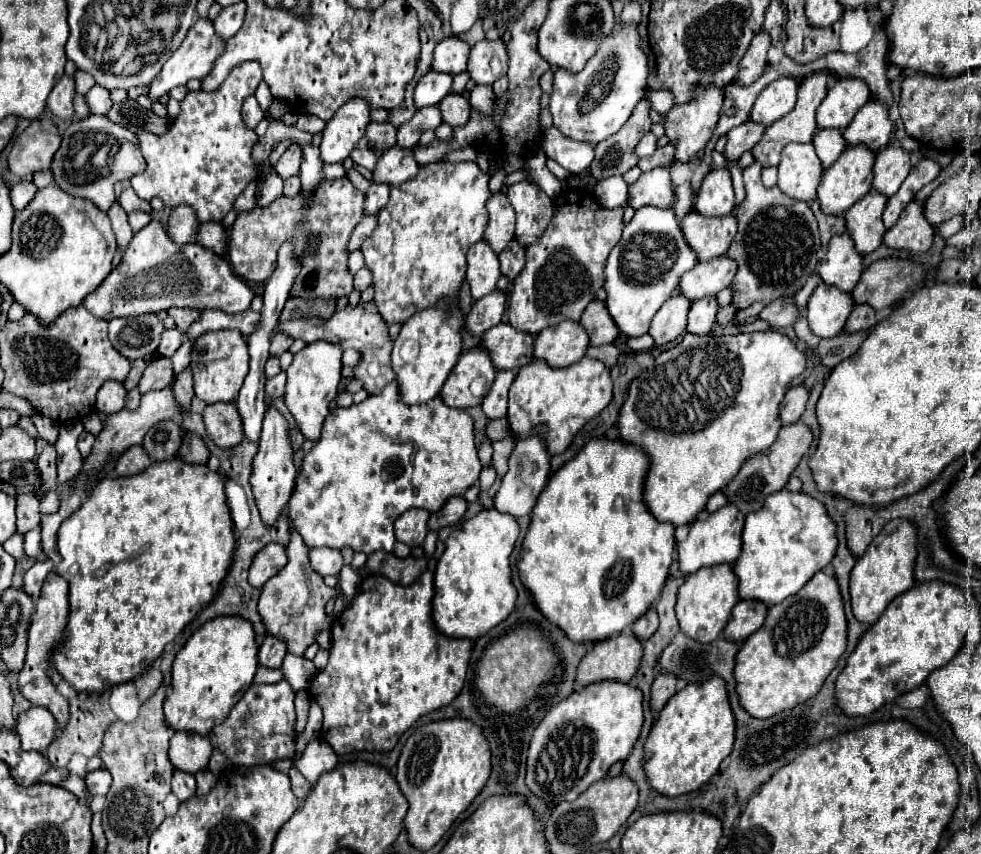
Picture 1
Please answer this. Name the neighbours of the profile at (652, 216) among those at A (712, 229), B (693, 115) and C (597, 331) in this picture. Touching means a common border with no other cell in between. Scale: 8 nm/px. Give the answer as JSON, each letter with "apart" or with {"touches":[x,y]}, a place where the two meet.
{"A":{"touches":[686,240]},"B":"apart","C":{"touches":[611,317]}}

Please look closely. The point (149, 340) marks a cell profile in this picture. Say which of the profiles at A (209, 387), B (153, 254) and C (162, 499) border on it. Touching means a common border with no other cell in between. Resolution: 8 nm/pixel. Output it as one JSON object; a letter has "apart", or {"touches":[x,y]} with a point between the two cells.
{"A":"apart","B":{"touches":[132,315]},"C":"apart"}

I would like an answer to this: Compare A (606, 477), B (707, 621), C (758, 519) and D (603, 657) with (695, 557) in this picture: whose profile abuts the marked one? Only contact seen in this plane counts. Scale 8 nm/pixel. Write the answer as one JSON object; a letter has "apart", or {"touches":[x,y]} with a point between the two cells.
{"A":{"touches":[675,550]},"B":{"touches":[707,566]},"C":{"touches":[741,540]},"D":"apart"}

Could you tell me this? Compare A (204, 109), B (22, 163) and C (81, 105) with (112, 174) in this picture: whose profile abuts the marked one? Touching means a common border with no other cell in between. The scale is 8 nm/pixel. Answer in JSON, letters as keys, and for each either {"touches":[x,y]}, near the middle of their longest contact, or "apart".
{"A":{"touches":[142,156]},"B":{"touches":[56,150]},"C":{"touches":[83,118]}}

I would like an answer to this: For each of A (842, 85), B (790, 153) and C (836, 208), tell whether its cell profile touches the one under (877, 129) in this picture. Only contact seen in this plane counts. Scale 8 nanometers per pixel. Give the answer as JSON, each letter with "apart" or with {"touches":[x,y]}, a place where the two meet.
{"A":{"touches":[856,113]},"B":"apart","C":{"touches":[863,144]}}

